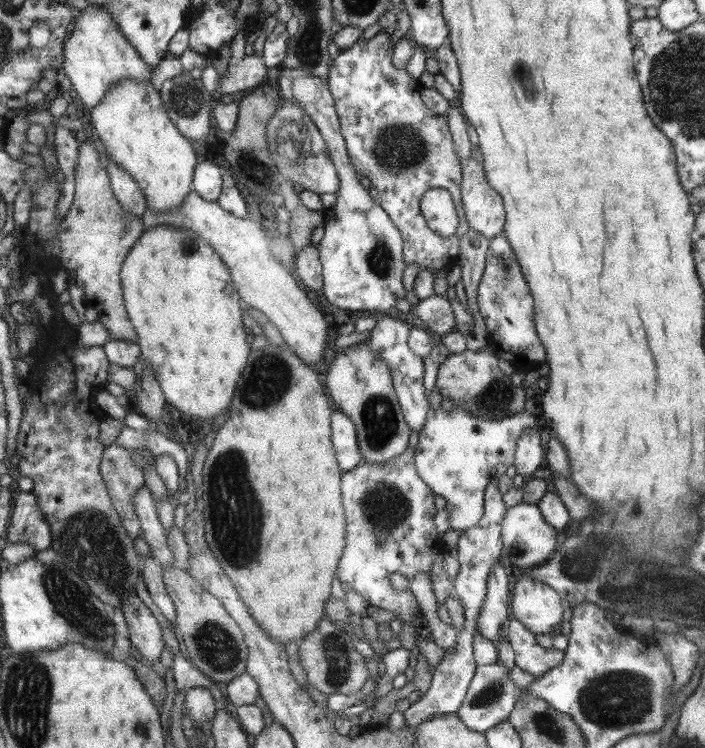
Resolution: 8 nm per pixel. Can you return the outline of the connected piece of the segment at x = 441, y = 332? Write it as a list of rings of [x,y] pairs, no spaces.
[[[434,294],[419,300],[410,312],[415,313],[416,322],[426,327],[437,339],[455,331],[455,314],[450,300],[445,296]]]

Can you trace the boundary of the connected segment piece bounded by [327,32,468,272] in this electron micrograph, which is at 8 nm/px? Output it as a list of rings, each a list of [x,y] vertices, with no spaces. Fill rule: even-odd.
[[[379,32],[368,41],[359,39],[350,48],[340,50],[331,63],[327,85],[335,99],[335,110],[351,163],[356,172],[366,176],[371,186],[378,189],[378,203],[403,235],[404,263],[416,262],[431,272],[456,266],[460,236],[468,232],[463,200],[460,200],[462,160],[454,151],[447,118],[428,108],[422,98],[423,86],[394,65],[394,46],[390,37]],[[434,188],[448,190],[454,200],[460,217],[456,238],[447,240],[430,230],[422,214],[422,196]]]

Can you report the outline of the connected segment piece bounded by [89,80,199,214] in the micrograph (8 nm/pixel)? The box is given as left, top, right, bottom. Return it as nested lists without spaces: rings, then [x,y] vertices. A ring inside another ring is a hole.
[[[126,80],[122,83],[119,83],[116,87],[113,87],[109,92],[108,96],[105,96],[104,100],[100,100],[100,104],[91,110],[90,120],[92,121],[89,125],[91,128],[91,132],[95,133],[98,138],[104,144],[104,148],[107,152],[107,157],[114,162],[114,164],[118,164],[118,166],[122,166],[122,168],[126,168],[126,172],[130,172],[130,176],[132,176],[136,185],[144,192],[145,198],[147,201],[147,210],[152,210],[152,212],[156,212],[156,214],[165,214],[168,213],[168,210],[174,210],[174,208],[178,208],[178,206],[182,206],[182,202],[185,201],[186,198],[191,194],[190,193],[190,184],[192,183],[192,176],[195,176],[194,170],[199,164],[196,164],[198,160],[196,160],[196,152],[190,148],[190,142],[178,132],[178,128],[176,128],[175,124],[172,124],[171,118],[168,118],[167,110],[164,109],[163,99],[159,96],[159,92],[153,88],[153,85],[149,81],[148,83],[134,83],[133,81]]]

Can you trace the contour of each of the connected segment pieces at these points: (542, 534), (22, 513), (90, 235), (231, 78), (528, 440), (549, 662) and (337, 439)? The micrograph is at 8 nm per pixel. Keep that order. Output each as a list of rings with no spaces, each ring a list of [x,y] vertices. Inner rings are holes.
[[[520,503],[510,507],[503,520],[502,536],[505,560],[520,569],[544,565],[546,560],[550,562],[550,554],[554,554],[558,544],[558,534],[547,524],[539,505],[535,504]]]
[[[24,491],[16,498],[7,531],[10,544],[30,544],[37,552],[52,545],[50,524],[31,491]]]
[[[82,140],[78,164],[75,170],[73,204],[59,226],[60,260],[64,269],[68,271],[69,284],[75,284],[84,291],[84,306],[86,308],[95,308],[102,316],[101,323],[109,333],[110,340],[128,340],[128,342],[138,343],[139,336],[137,336],[130,316],[128,316],[120,272],[128,252],[131,252],[136,240],[143,236],[142,230],[141,218],[130,216],[124,210],[124,206],[120,204],[120,201],[116,201],[114,190],[111,188],[110,174],[102,167],[96,146],[92,142]]]
[[[256,54],[245,57],[240,62],[232,62],[224,77],[221,78],[220,92],[222,95],[231,94],[239,97],[254,90],[264,80],[266,70],[267,67],[262,57],[258,57]]]
[[[530,428],[524,430],[516,444],[516,470],[518,474],[534,474],[542,462],[544,462],[544,450],[542,449],[542,438],[538,429]]]
[[[512,617],[506,622],[508,640],[515,654],[516,667],[535,678],[547,675],[552,668],[559,667],[566,659],[566,652],[551,647],[542,647],[526,625]]]
[[[336,411],[331,418],[332,438],[336,447],[339,468],[344,472],[358,467],[363,462],[355,423],[346,413]]]

